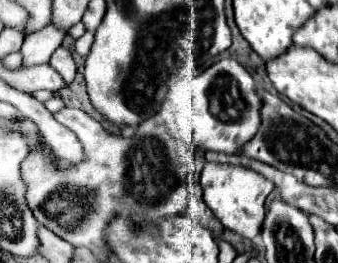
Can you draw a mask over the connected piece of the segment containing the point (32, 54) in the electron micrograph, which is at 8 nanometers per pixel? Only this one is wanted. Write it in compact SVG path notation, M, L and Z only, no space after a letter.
M49 24L39 32L33 32L25 36L25 42L21 46L23 54L23 66L33 66L33 64L43 64L49 60L47 54L53 54L55 48L61 46L67 30L57 30L57 26Z

